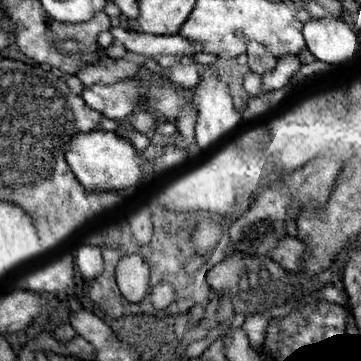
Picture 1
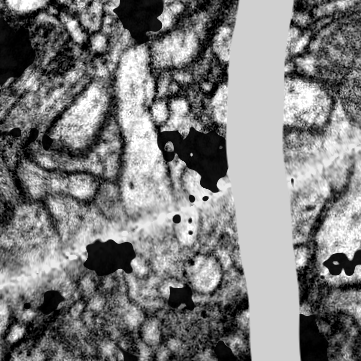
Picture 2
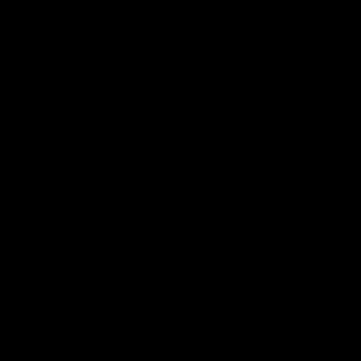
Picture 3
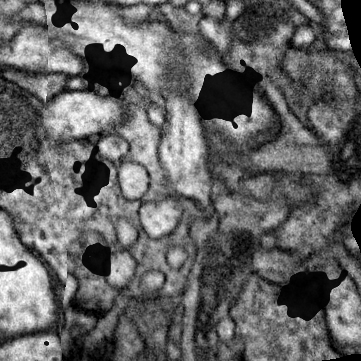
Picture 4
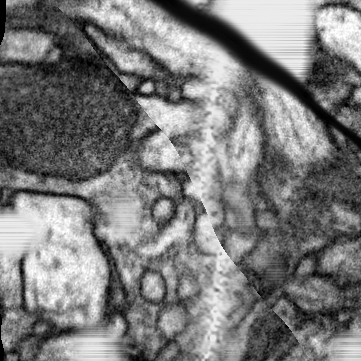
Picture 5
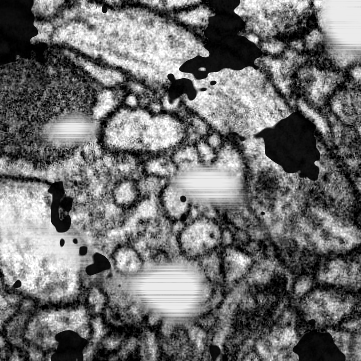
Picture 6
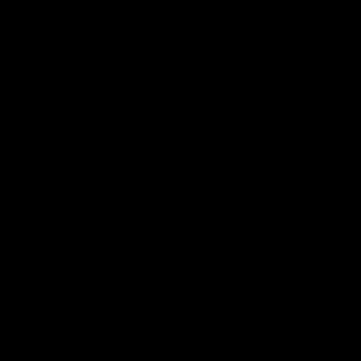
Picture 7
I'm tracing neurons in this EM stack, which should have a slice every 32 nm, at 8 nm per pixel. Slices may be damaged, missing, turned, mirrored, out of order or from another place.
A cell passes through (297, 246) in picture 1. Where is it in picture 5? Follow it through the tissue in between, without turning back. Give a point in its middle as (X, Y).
(313, 294)

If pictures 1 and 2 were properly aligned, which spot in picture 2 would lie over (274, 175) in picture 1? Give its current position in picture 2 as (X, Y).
(104, 207)

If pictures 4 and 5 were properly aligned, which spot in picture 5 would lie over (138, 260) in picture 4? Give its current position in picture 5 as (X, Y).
(194, 317)

